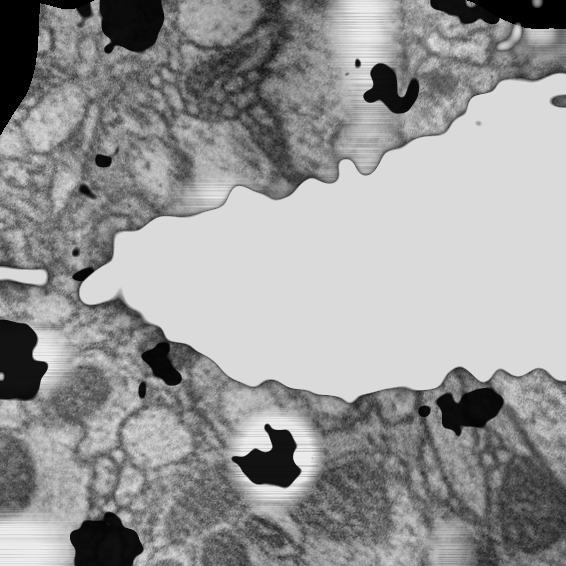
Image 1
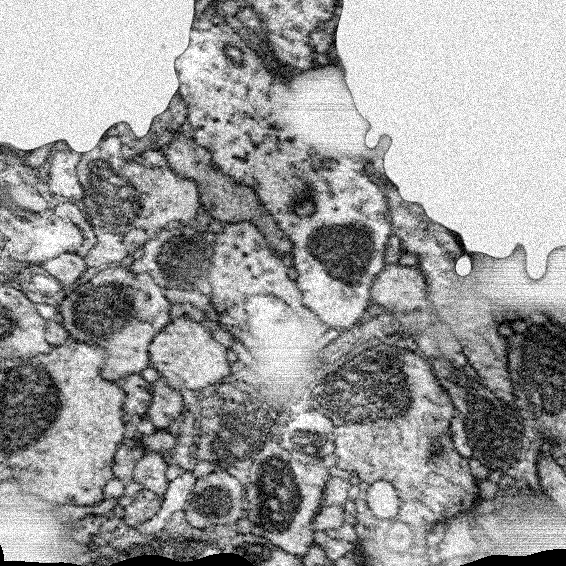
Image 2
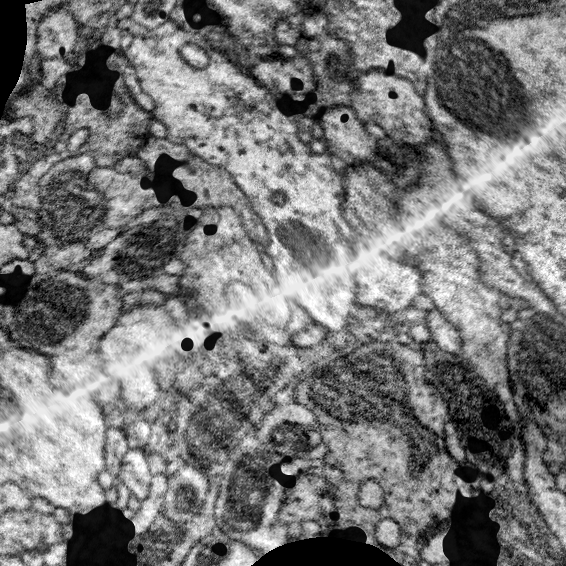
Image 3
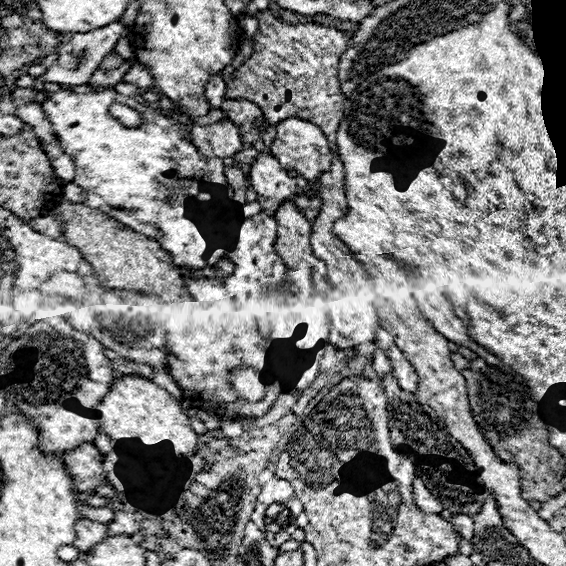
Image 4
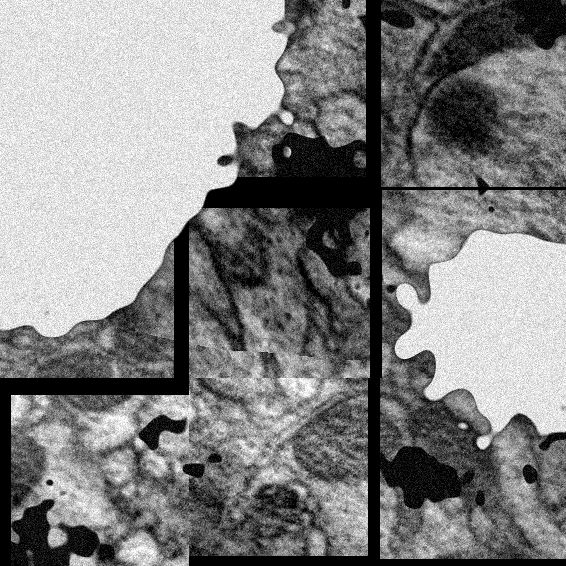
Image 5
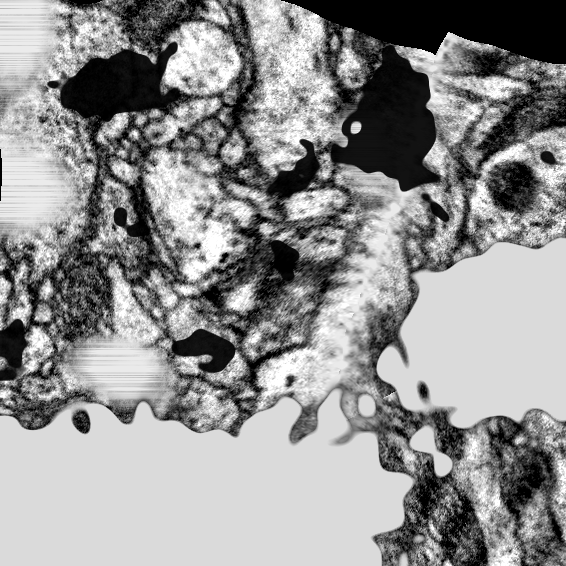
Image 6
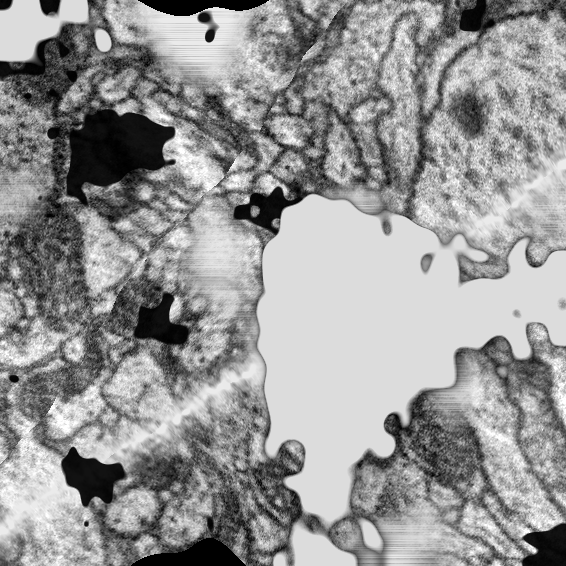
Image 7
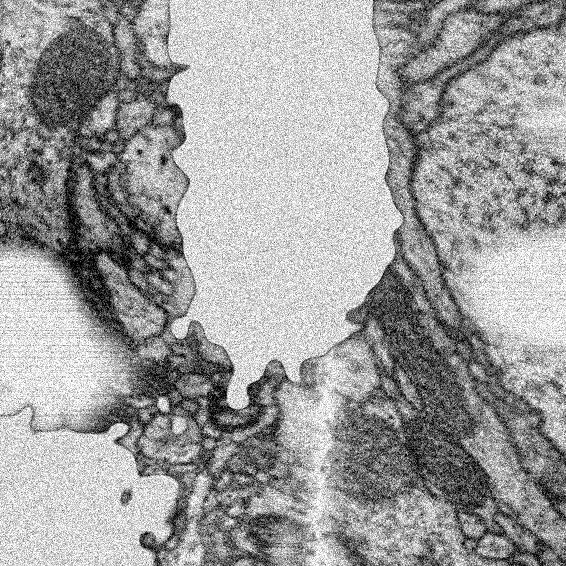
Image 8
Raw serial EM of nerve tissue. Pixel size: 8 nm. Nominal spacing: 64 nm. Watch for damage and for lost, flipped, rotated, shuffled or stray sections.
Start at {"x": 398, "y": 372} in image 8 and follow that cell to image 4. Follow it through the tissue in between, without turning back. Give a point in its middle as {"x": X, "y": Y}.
{"x": 408, "y": 379}

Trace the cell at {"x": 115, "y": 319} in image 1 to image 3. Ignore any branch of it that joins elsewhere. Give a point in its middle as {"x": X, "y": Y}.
{"x": 98, "y": 241}

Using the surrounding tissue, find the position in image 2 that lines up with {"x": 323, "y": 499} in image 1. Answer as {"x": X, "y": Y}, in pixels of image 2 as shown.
{"x": 347, "y": 388}

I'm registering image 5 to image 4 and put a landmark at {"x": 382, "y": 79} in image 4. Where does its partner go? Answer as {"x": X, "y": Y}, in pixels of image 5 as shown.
{"x": 462, "y": 78}

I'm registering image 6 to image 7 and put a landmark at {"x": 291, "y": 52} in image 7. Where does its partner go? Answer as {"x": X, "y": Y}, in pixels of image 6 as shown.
{"x": 335, "y": 110}

